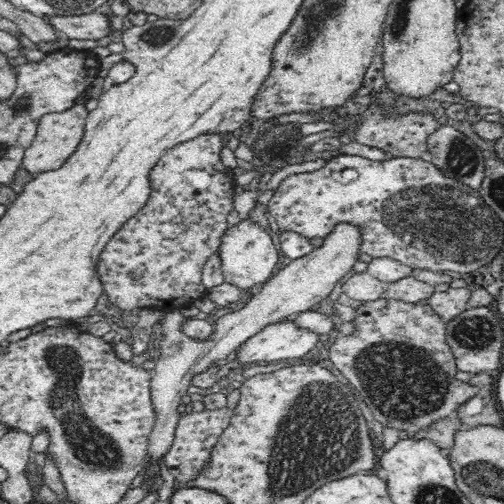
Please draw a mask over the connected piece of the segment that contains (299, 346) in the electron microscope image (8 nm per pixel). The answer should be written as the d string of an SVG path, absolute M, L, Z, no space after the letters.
M290 321L273 324L233 352L232 361L246 367L284 358L299 361L304 354L317 347L318 340L316 334L296 327Z

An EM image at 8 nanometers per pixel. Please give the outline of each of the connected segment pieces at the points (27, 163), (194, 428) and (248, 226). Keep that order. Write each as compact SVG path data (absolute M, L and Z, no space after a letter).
M99 75L89 90L80 98L77 104L74 104L70 110L61 113L45 114L37 124L37 130L34 132L34 140L25 150L21 167L30 172L31 175L37 176L45 172L50 172L60 168L66 159L74 152L75 148L80 144L83 136L86 117L89 111L86 108L86 103L91 98L99 98L102 93L104 76Z
M224 407L216 410L204 409L199 413L192 412L179 419L172 446L165 454L165 462L169 467L169 472L172 473L176 481L181 484L190 481L198 472L198 468L202 468L206 464L212 447L218 442L225 428L229 427L232 414L232 409Z
M249 217L240 220L237 224L228 224L219 238L217 250L218 260L221 264L221 272L226 283L237 286L242 290L259 288L270 281L270 278L278 270L278 250L272 240L272 232L263 222Z

